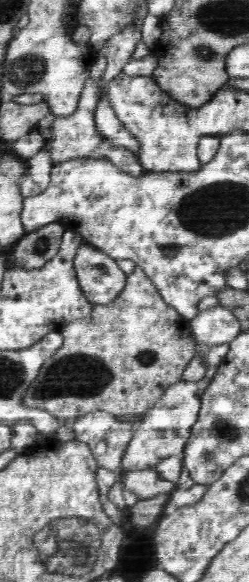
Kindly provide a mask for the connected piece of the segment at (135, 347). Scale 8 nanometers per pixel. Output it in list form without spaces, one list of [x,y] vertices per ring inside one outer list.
[[[138,266],[110,303],[92,304],[87,317],[69,322],[61,330],[62,346],[42,366],[37,380],[26,390],[24,405],[44,407],[63,421],[102,410],[120,420],[138,423],[172,384],[179,382],[195,354],[190,321],[164,301],[157,286]]]

